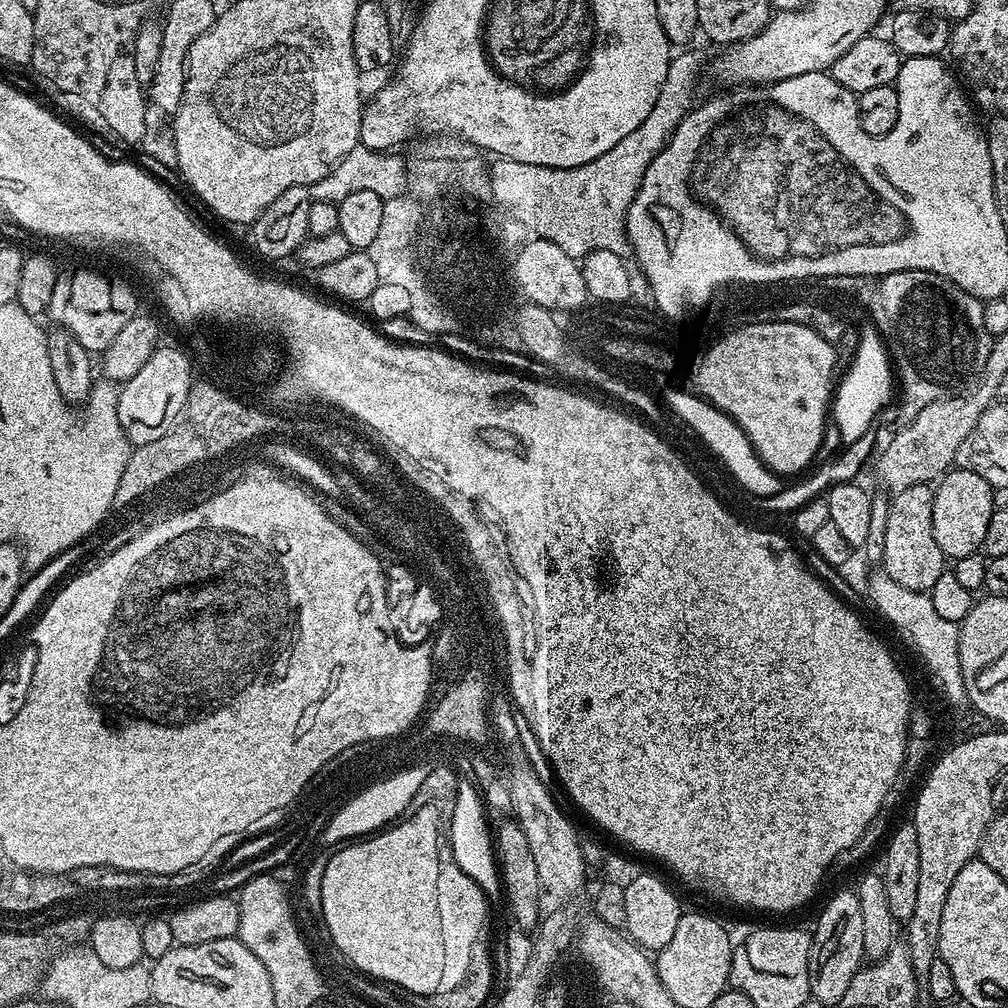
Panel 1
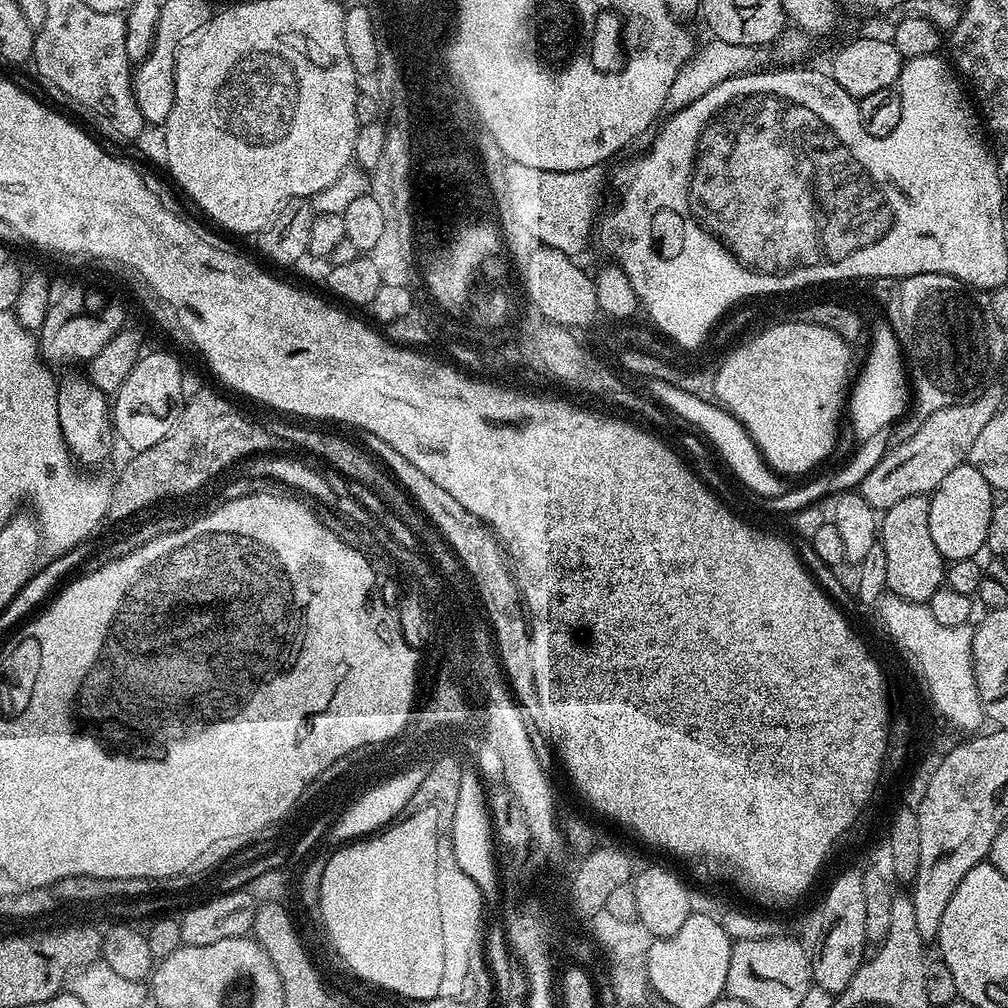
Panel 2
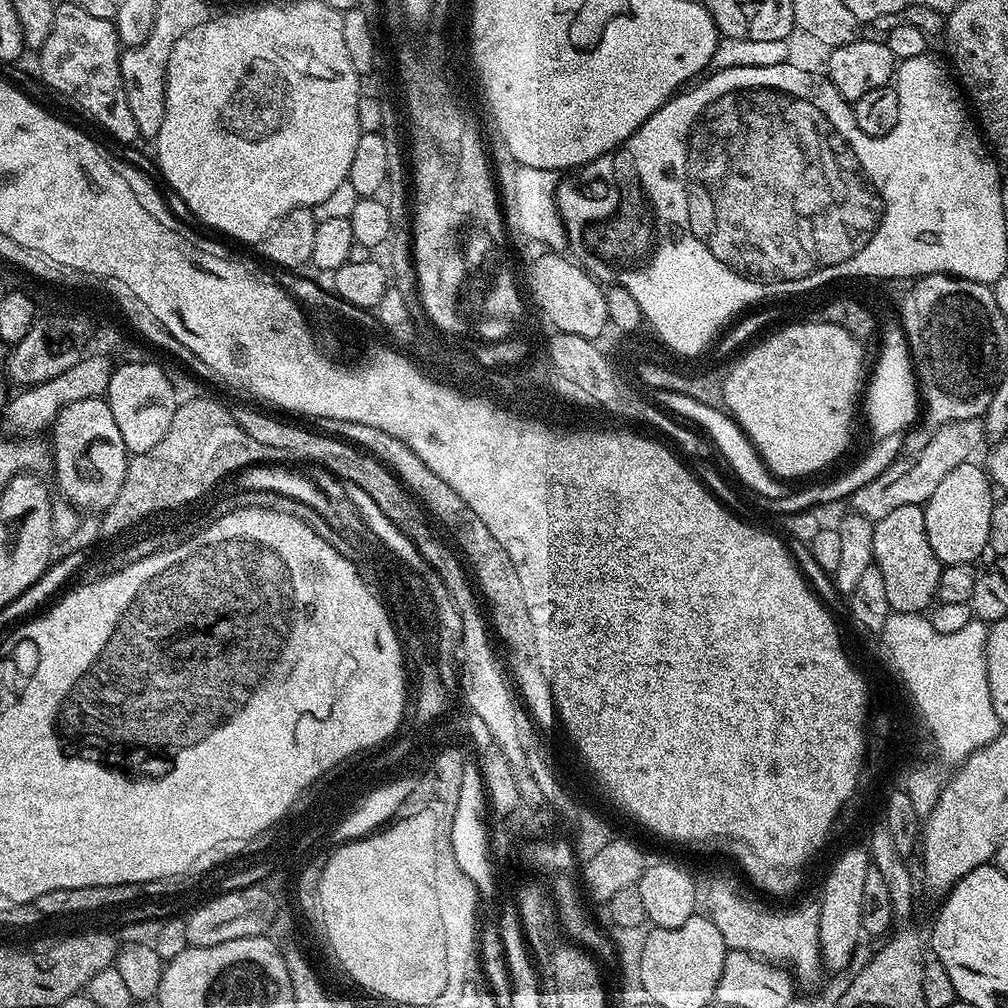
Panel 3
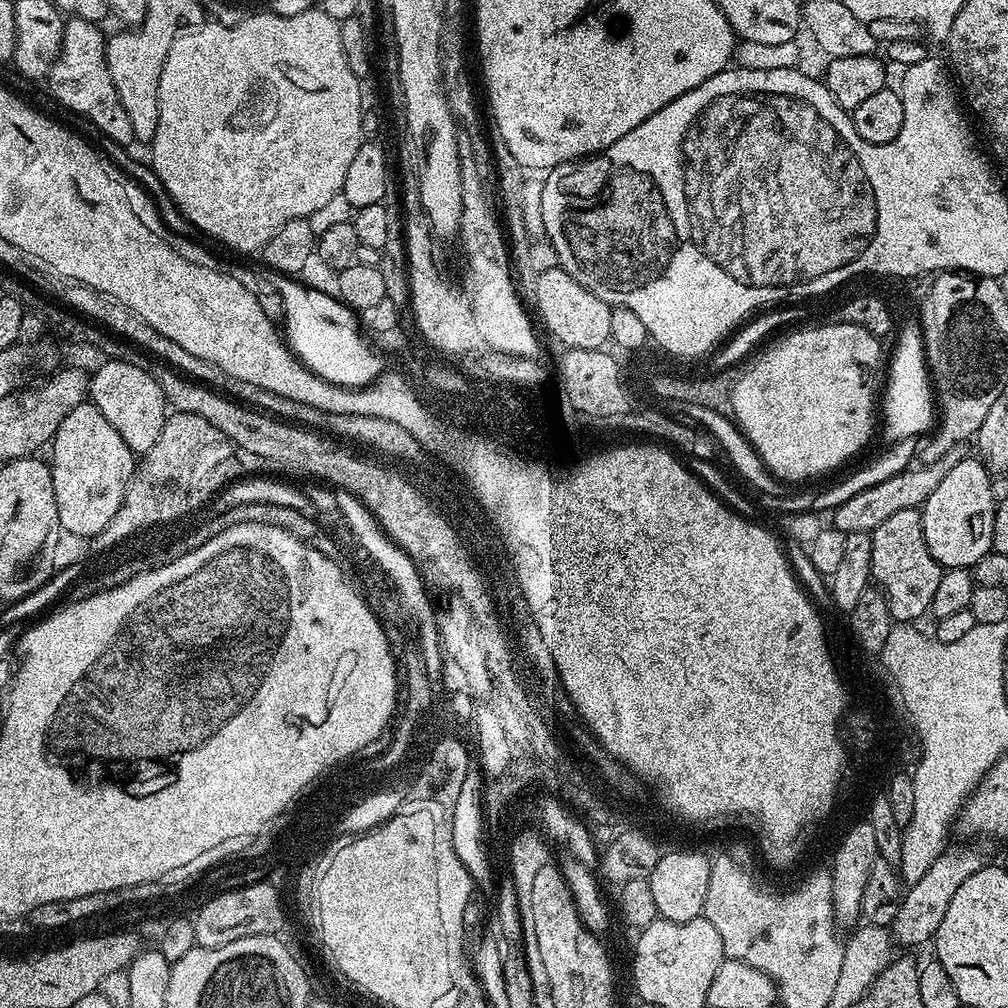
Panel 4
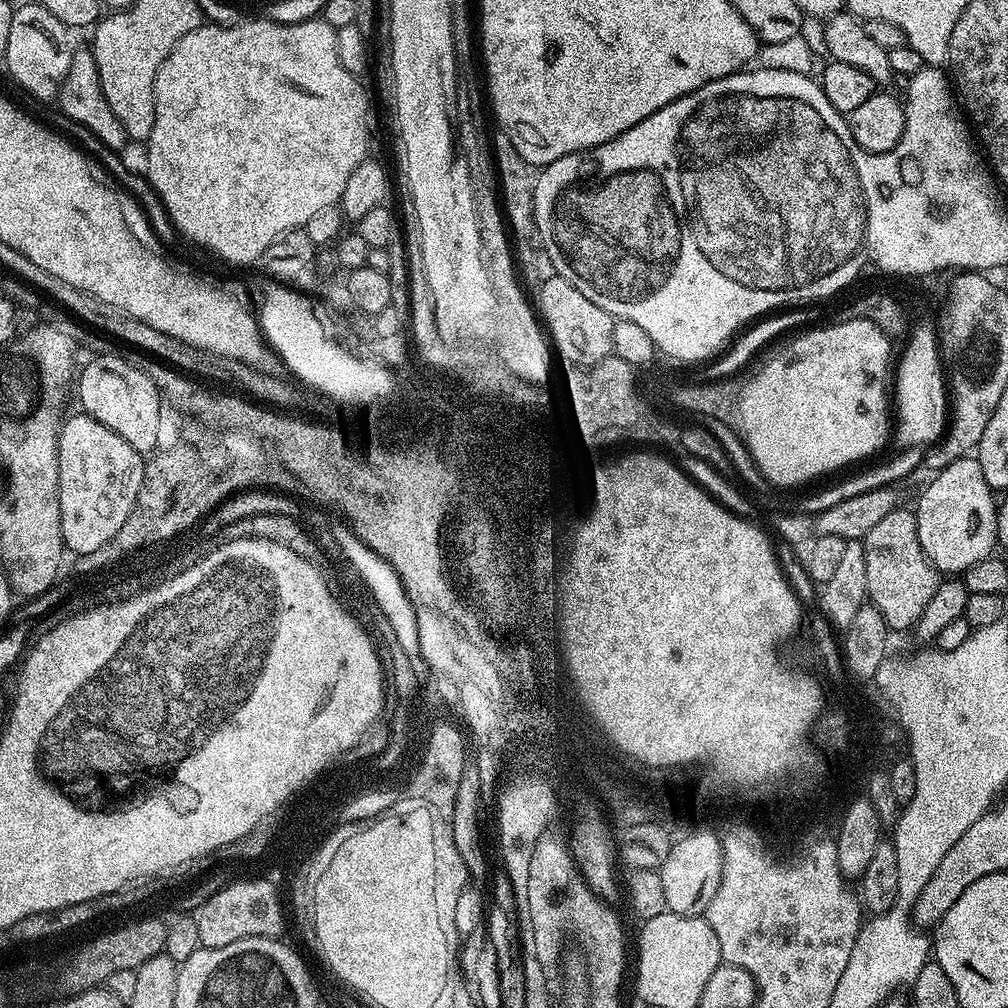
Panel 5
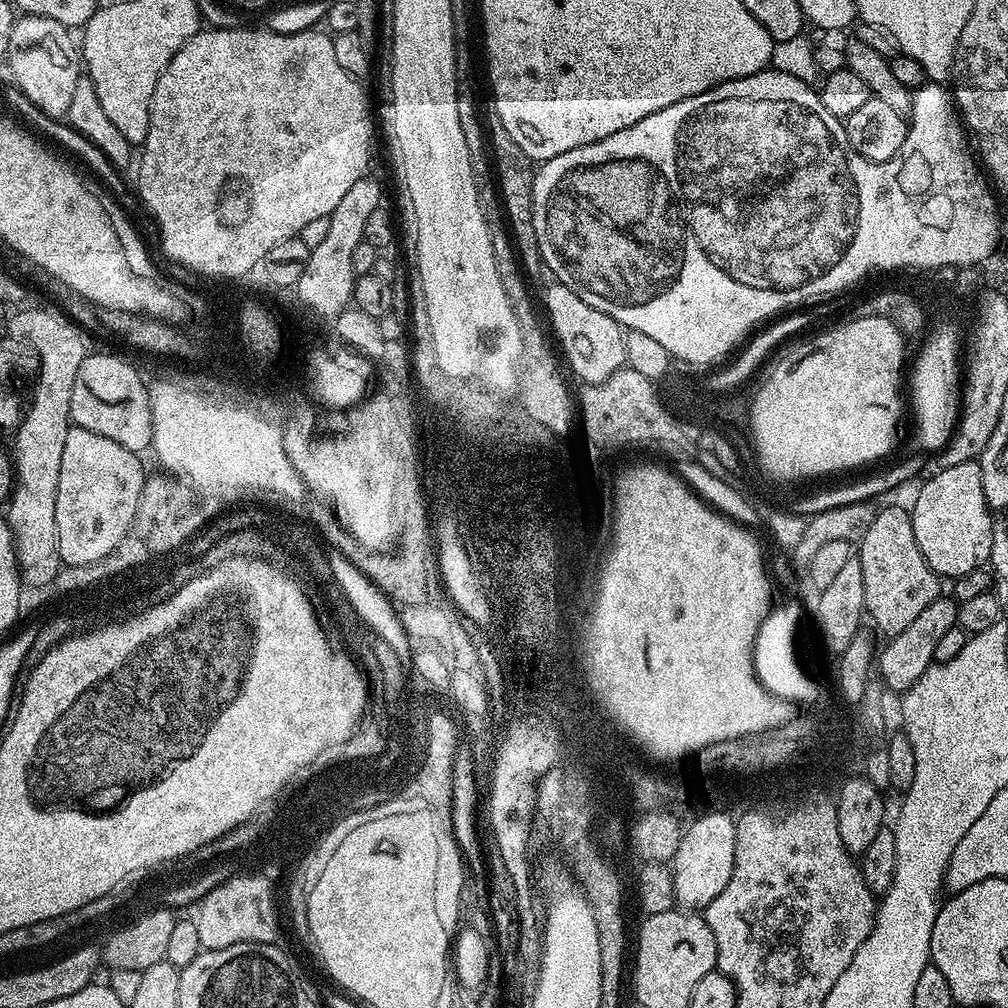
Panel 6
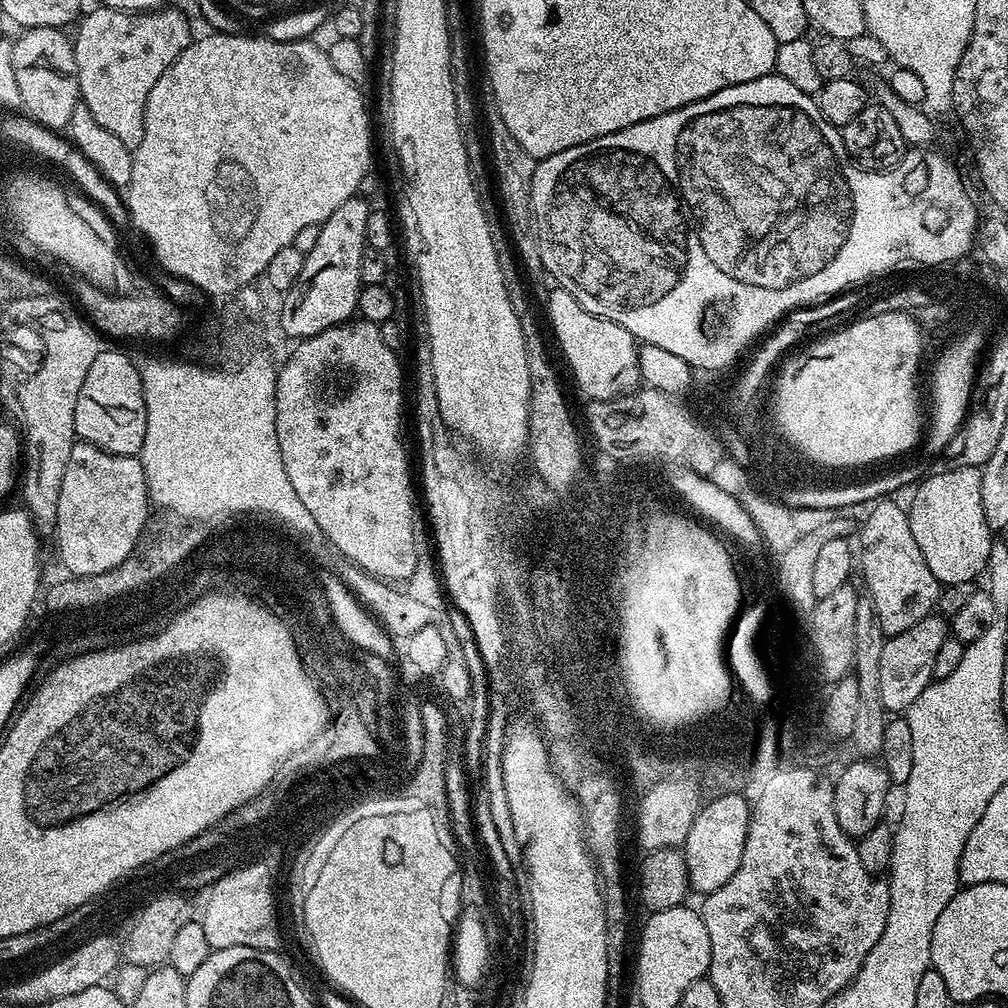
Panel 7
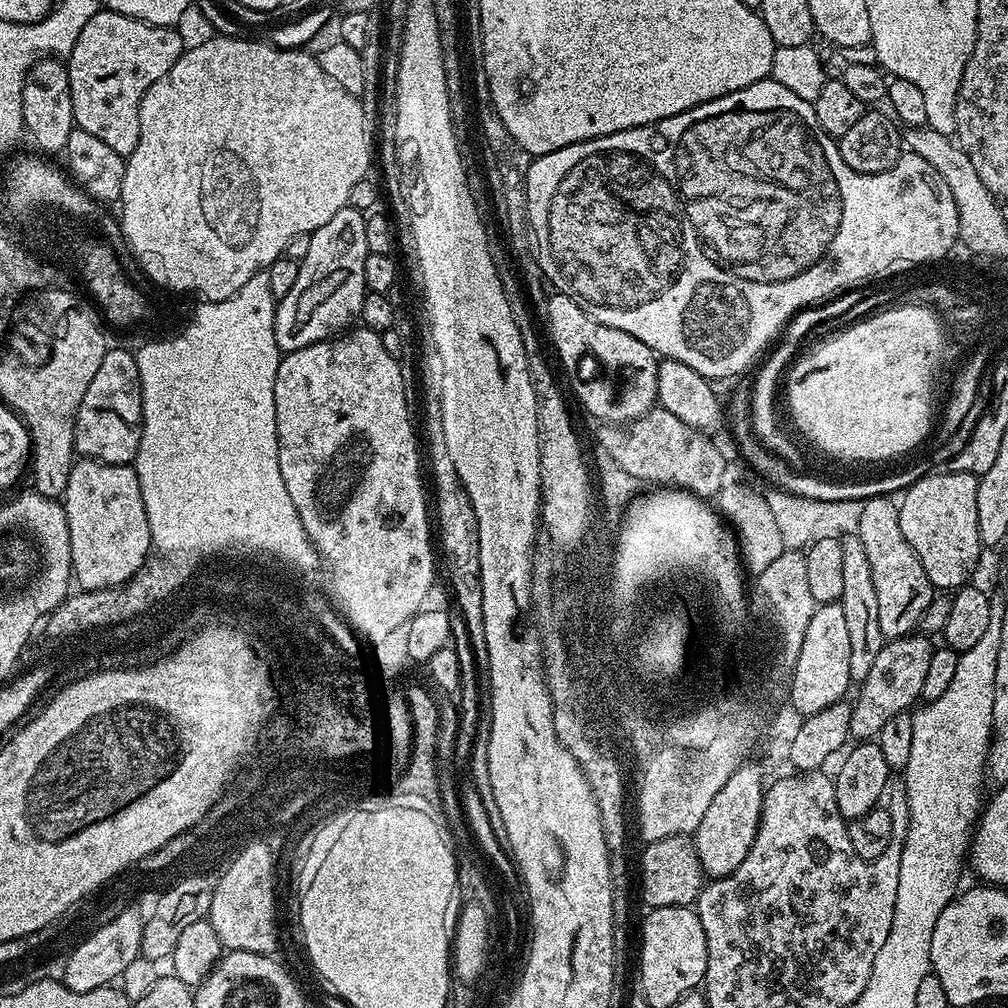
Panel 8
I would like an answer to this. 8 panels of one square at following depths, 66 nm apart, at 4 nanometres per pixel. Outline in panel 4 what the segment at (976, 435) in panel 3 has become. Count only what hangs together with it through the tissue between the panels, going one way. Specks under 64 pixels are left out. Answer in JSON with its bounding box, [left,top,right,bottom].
[831,450,962,534]

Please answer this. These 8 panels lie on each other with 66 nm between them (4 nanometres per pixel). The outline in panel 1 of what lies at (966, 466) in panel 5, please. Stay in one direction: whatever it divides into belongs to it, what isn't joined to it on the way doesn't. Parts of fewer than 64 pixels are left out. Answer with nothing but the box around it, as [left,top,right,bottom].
[934,467,994,561]

